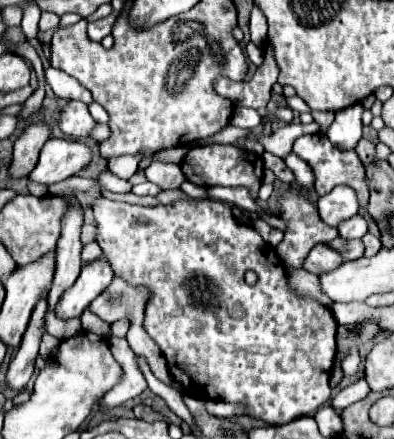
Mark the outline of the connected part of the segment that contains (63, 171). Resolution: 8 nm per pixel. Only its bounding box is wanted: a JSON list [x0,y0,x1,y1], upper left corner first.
[28,138,90,186]

